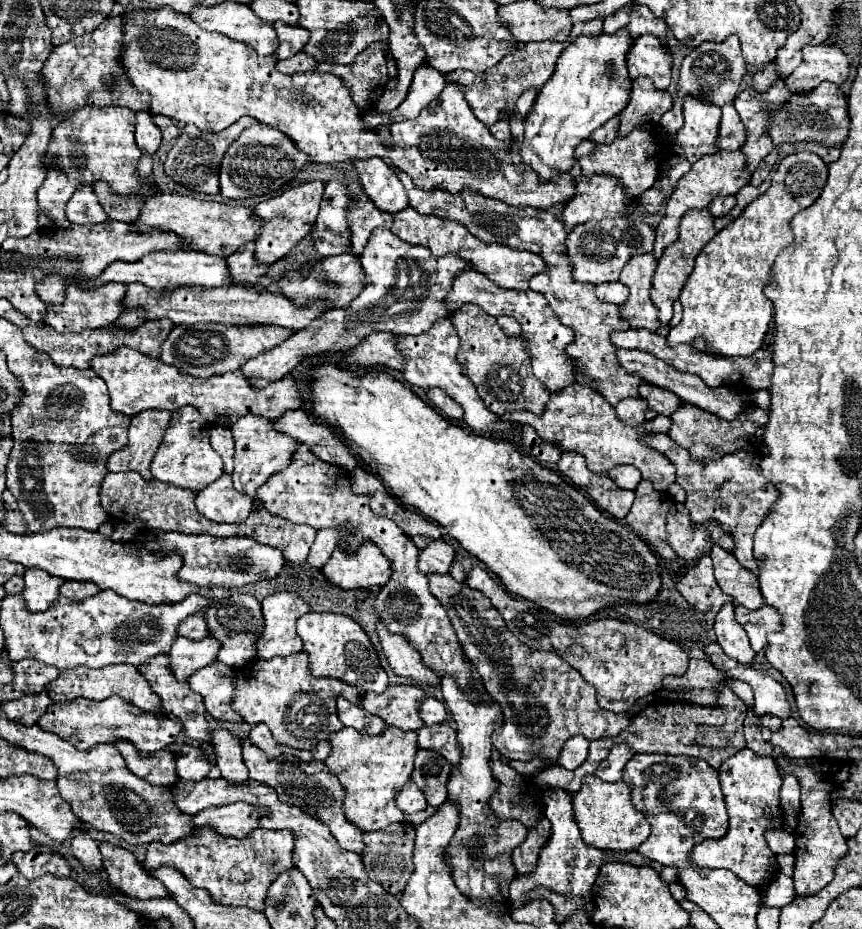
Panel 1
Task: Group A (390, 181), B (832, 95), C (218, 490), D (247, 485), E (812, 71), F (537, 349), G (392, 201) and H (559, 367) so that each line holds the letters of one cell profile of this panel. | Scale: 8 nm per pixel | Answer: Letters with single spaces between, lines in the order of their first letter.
A G
B
C
D
E
F H

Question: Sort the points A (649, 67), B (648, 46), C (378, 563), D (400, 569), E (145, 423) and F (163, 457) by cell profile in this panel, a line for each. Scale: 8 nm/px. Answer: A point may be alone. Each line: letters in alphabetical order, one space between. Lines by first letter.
A B
C
D
E
F

